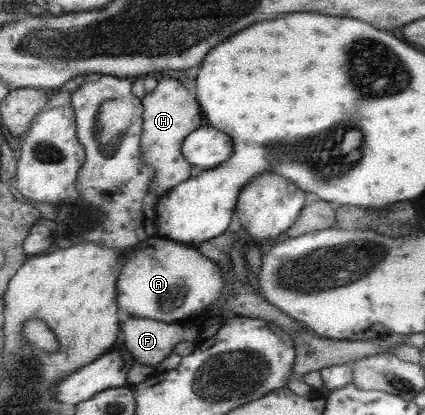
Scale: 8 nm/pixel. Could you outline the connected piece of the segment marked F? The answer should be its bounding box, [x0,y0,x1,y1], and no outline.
[122,316,200,370]

